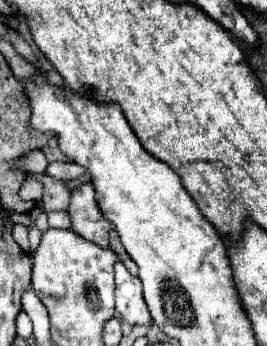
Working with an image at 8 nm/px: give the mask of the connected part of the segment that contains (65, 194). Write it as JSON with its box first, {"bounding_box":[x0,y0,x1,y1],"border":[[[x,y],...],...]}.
{"bounding_box":[25,173,71,213],"border":[[[29,173],[25,179],[27,181],[35,179],[35,181],[39,181],[43,185],[43,205],[45,205],[47,213],[49,211],[67,211],[69,199],[71,199],[71,191],[65,185],[65,181],[55,179],[51,175],[47,175],[47,173],[39,173],[39,175]]]}

